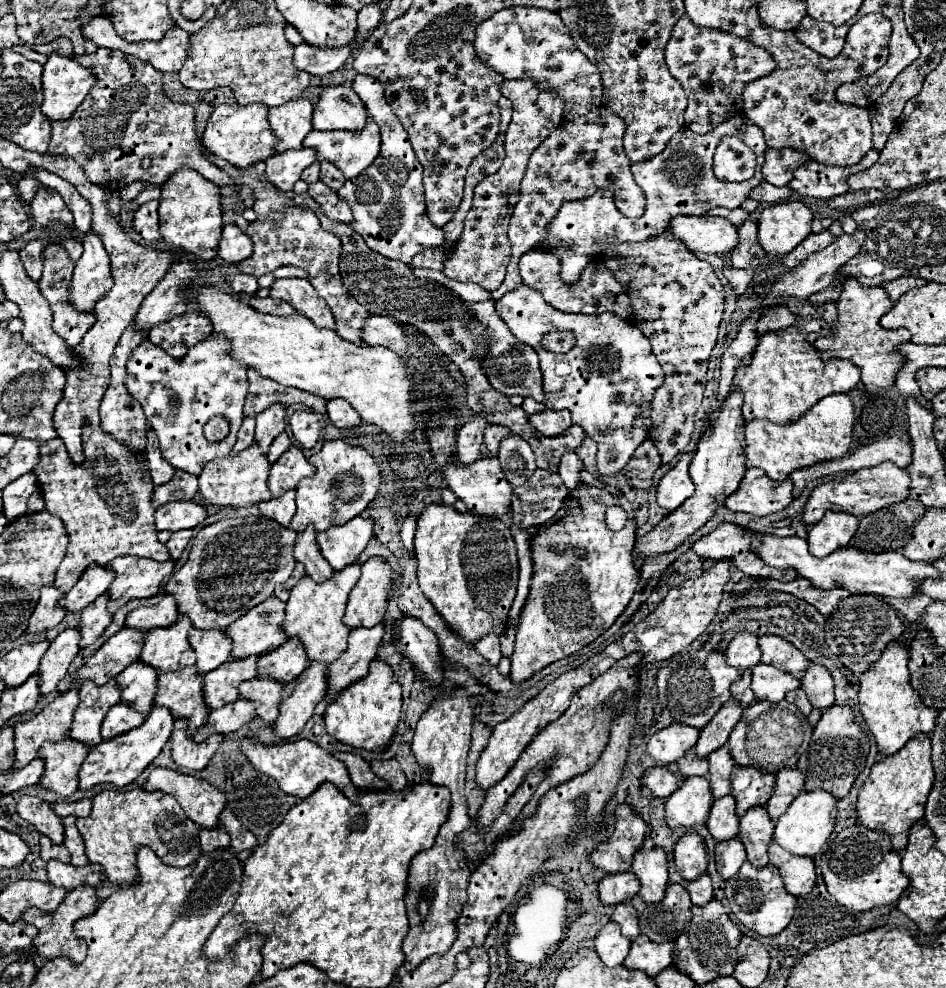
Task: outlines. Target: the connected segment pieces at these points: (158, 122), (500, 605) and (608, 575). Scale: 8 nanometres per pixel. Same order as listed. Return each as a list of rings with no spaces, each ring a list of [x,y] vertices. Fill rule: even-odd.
[[[98,48],[90,58],[92,72],[102,72],[102,78],[88,92],[72,120],[52,124],[48,152],[72,156],[88,172],[88,178],[106,190],[122,190],[132,182],[142,182],[144,188],[162,186],[166,176],[182,166],[196,170],[218,186],[236,186],[224,170],[202,156],[192,106],[176,104],[164,96],[162,72],[156,72],[148,62],[108,48]],[[80,118],[100,118],[100,122],[80,122]],[[146,154],[152,156],[148,170],[140,166]]]
[[[430,504],[416,524],[414,556],[418,560],[418,582],[424,596],[434,604],[436,612],[448,622],[466,644],[476,644],[488,634],[502,634],[508,610],[516,596],[518,558],[510,528],[500,520],[484,520],[472,514],[460,514],[444,504]]]
[[[582,484],[568,494],[556,516],[548,524],[532,528],[530,536],[534,584],[520,614],[516,648],[510,658],[510,680],[514,684],[522,684],[548,664],[572,656],[594,642],[626,610],[640,578],[632,554],[636,544],[636,524],[632,506],[624,496],[612,496],[600,488]],[[608,506],[622,506],[628,514],[626,526],[618,532],[606,528],[604,514]],[[568,544],[584,548],[588,552],[586,558],[564,556],[562,550]]]

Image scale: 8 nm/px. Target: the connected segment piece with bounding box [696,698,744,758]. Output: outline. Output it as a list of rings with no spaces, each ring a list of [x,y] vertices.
[[[730,698],[716,712],[716,716],[706,724],[706,728],[700,732],[700,740],[696,744],[696,754],[706,758],[710,752],[724,746],[728,742],[732,728],[740,722],[742,712],[744,712],[744,706],[736,698]]]

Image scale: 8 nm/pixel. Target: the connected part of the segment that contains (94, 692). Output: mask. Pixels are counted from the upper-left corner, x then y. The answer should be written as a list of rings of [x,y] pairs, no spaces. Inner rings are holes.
[[[110,680],[104,688],[96,688],[94,684],[80,686],[80,704],[74,712],[74,722],[70,726],[70,738],[88,746],[96,746],[102,742],[100,726],[106,718],[106,712],[120,702],[120,688]]]

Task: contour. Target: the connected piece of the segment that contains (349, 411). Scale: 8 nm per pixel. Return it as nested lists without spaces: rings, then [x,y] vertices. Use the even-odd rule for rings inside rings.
[[[330,400],[326,408],[328,408],[328,418],[336,428],[356,428],[362,424],[358,412],[346,400]]]

